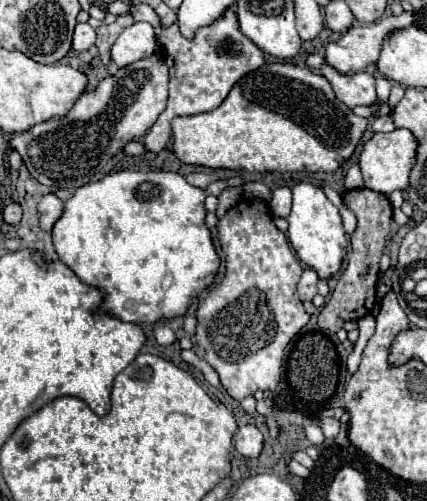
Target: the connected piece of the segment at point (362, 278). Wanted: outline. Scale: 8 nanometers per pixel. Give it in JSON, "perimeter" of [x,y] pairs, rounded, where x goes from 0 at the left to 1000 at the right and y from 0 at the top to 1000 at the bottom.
{"perimeter":[[[857,375],[815,379],[801,391],[806,407],[834,427],[838,455],[824,467],[824,495],[815,507],[815,531],[796,547],[796,559],[778,583],[778,595],[754,611],[745,627],[745,651],[759,663],[792,663],[810,639],[843,639],[867,627],[881,607],[881,559],[885,559],[885,519],[899,507],[899,487],[913,467],[918,411],[909,395],[890,383],[871,383]]]}

